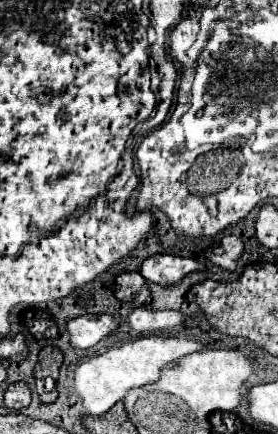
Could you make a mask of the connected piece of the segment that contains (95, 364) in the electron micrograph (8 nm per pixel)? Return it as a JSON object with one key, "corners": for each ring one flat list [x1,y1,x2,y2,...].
{"corners":[[148,335,136,341,128,341,122,343,120,347,114,347,106,353,100,353,80,363,74,373,74,389,82,397,88,415,104,415,116,401,122,401,130,389,158,381,164,365,202,349,206,349,202,343,194,339,178,339,178,337]]}

